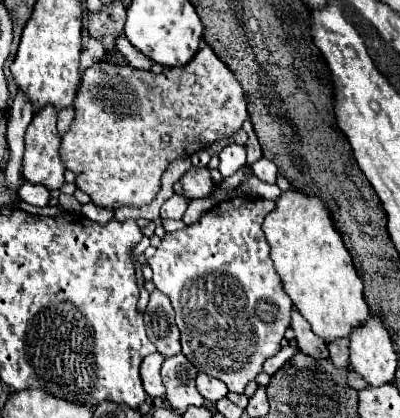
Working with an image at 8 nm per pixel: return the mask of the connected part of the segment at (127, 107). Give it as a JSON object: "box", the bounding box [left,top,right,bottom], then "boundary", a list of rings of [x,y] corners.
{"box":[61,43,249,209],"boundary":[[[205,43],[187,65],[165,69],[163,73],[143,71],[131,65],[95,63],[85,69],[73,107],[73,123],[61,139],[61,161],[77,175],[75,185],[85,191],[95,205],[107,209],[119,209],[123,205],[143,207],[151,203],[161,189],[161,175],[171,161],[183,155],[191,157],[191,147],[195,153],[219,139],[233,137],[249,117],[247,99],[235,73],[219,61]]]}

